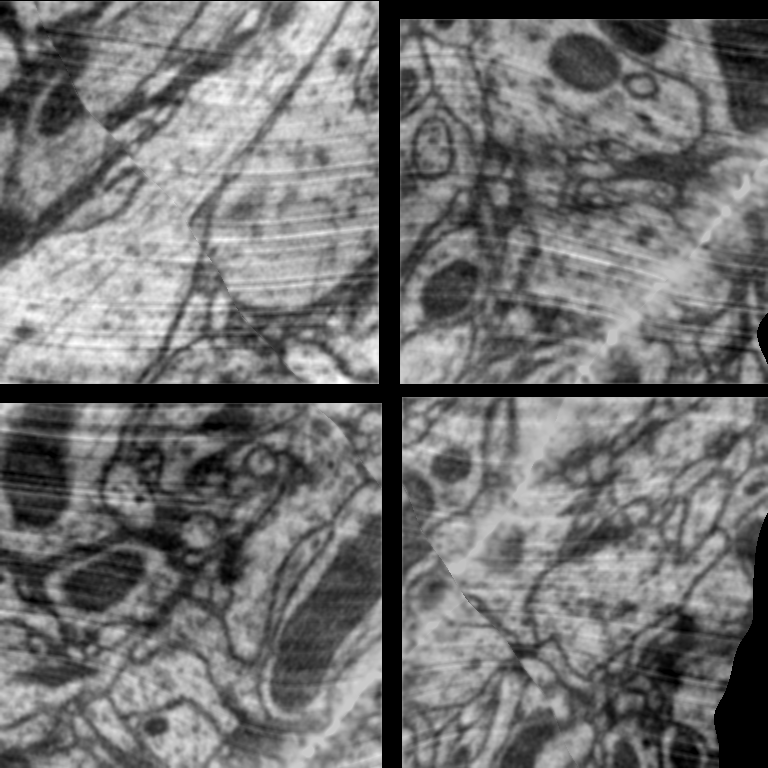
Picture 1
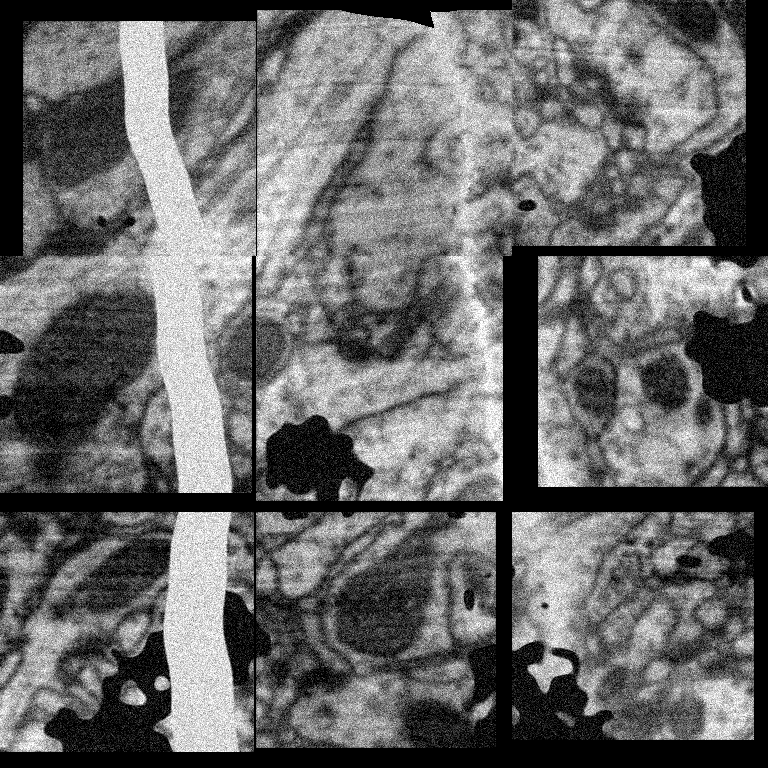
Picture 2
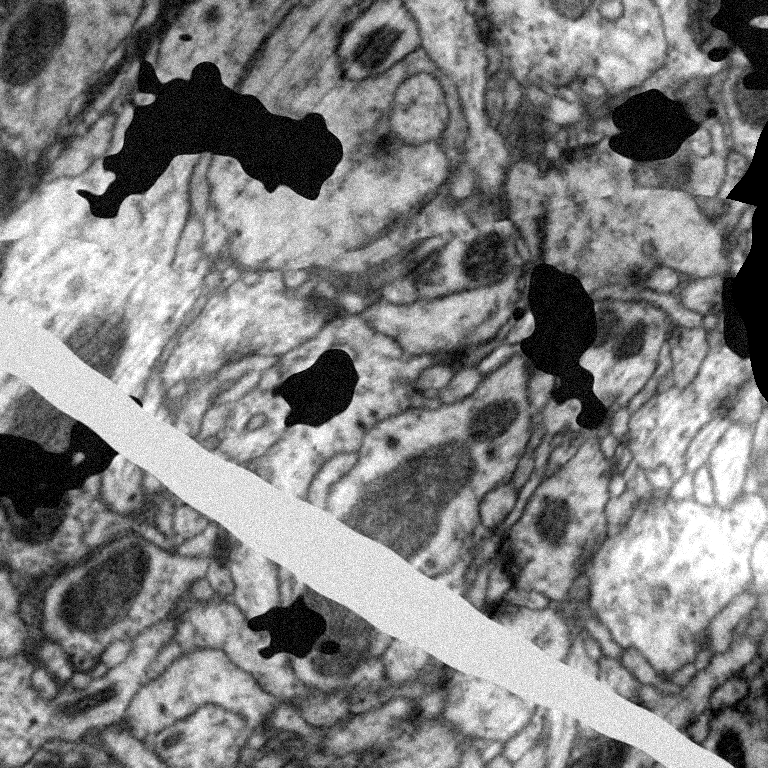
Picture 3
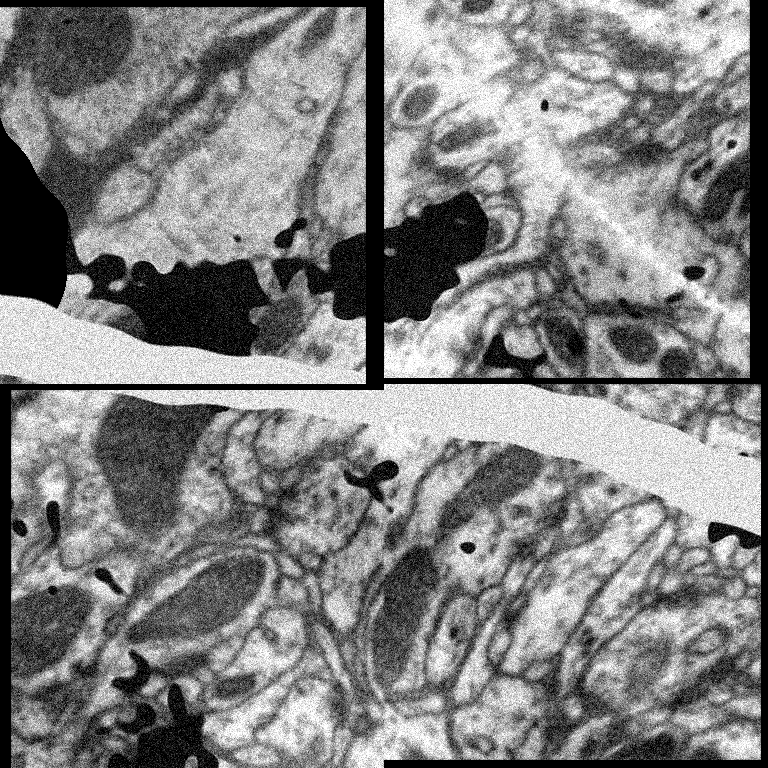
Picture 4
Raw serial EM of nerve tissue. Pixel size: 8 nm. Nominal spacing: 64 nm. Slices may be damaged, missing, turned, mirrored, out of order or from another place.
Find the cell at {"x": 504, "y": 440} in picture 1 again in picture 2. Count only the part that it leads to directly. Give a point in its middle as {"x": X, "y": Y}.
{"x": 589, "y": 394}

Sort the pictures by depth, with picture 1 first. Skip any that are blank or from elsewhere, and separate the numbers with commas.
1, 3, 4, 2

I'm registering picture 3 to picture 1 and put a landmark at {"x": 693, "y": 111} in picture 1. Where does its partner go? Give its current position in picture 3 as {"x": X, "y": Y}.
{"x": 657, "y": 28}

